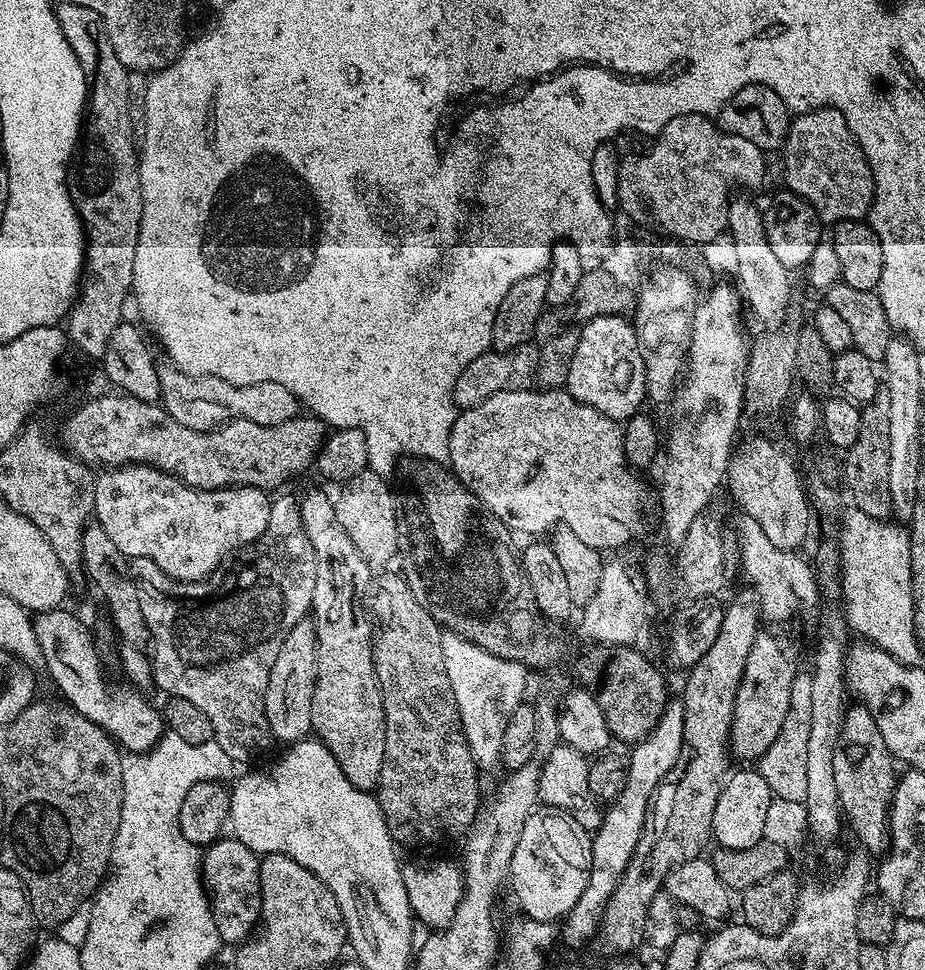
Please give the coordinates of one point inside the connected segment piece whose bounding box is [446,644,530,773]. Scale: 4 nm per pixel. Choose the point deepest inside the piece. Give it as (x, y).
(488, 689)

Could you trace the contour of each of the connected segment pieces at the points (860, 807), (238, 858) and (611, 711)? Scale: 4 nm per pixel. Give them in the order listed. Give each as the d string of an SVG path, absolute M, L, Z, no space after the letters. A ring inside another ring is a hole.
M859 702L853 703L853 708L849 707L843 713L840 722L839 732L836 738L836 745L833 748L833 766L835 785L838 790L840 807L843 815L846 817L846 824L852 827L852 832L869 848L869 853L877 854L885 851L888 839L888 806L892 802L892 795L896 789L898 779L897 765L894 763L894 757L886 744L882 740L882 734L879 733L878 726L875 725L874 718L871 717L870 710L864 708Z
M221 838L207 847L201 859L201 879L209 895L212 917L223 943L240 944L249 939L255 927L248 924L259 912L254 907L254 897L259 893L260 860L240 840Z
M628 646L617 647L599 672L596 668L588 668L584 676L590 683L600 680L600 689L594 692L599 713L608 727L609 733L616 736L627 746L635 746L648 736L650 730L657 725L658 718L664 713L670 698L666 682L661 672L636 648Z

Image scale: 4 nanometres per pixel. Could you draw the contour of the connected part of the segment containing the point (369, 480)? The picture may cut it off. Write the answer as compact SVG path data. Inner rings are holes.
M365 470L350 478L339 490L340 497L335 497L336 517L346 530L346 538L354 542L354 550L362 554L365 565L373 570L385 567L388 559L397 555L402 520L398 515L398 500L388 489L389 481L377 472Z

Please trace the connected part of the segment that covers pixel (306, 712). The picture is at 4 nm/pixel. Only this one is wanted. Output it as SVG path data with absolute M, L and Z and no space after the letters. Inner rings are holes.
M316 637L310 639L310 650L296 650L296 640L287 640L274 666L270 670L270 682L264 695L264 713L268 729L277 741L303 740L312 732L312 695L318 683L316 671Z

